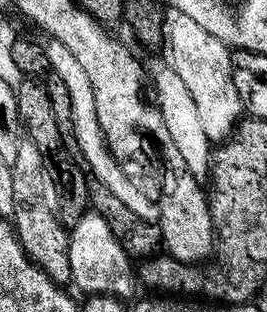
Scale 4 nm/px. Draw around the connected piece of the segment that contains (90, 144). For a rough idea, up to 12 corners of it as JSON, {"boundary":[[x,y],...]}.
{"boundary":[[47,44],[68,94],[72,135],[91,178],[134,217],[157,222],[157,200],[116,164],[96,116],[86,69],[66,45]]}

